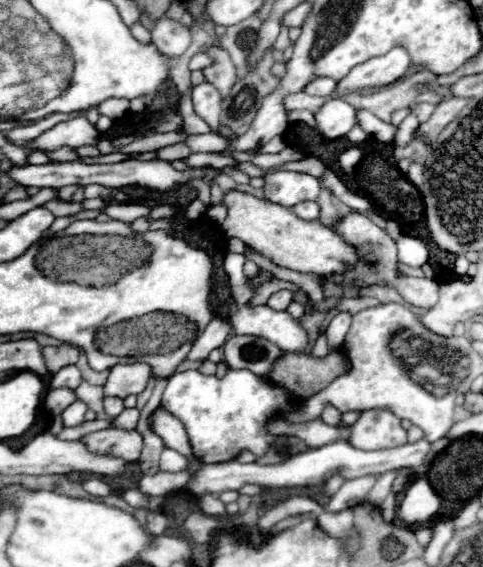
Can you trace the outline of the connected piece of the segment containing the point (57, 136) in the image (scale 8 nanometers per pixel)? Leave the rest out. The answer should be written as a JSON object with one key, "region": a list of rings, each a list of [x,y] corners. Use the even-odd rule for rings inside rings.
{"region":[[[79,116],[67,122],[59,122],[51,130],[43,132],[29,144],[29,148],[37,150],[55,150],[61,146],[79,148],[79,146],[95,146],[97,142],[99,142],[97,128],[85,116]]]}

